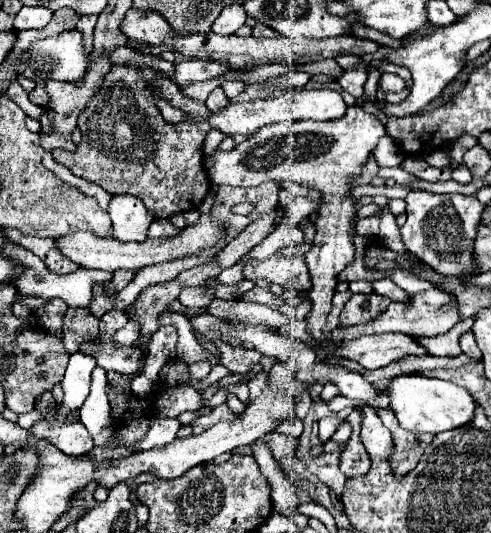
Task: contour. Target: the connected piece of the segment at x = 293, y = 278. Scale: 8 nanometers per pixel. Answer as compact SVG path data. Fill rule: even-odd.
M276 252L266 260L250 260L244 264L244 278L254 282L268 280L280 284L284 290L294 290L298 294L308 294L312 290L304 254L288 260L286 256L282 256L282 252Z

